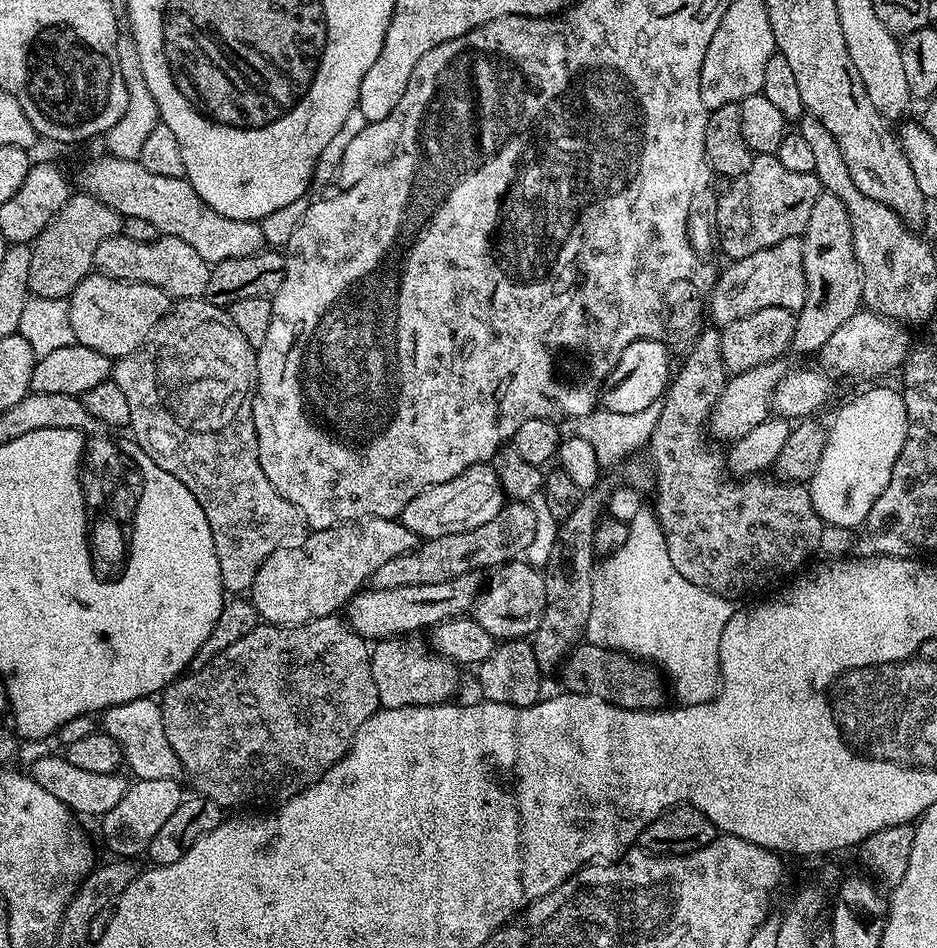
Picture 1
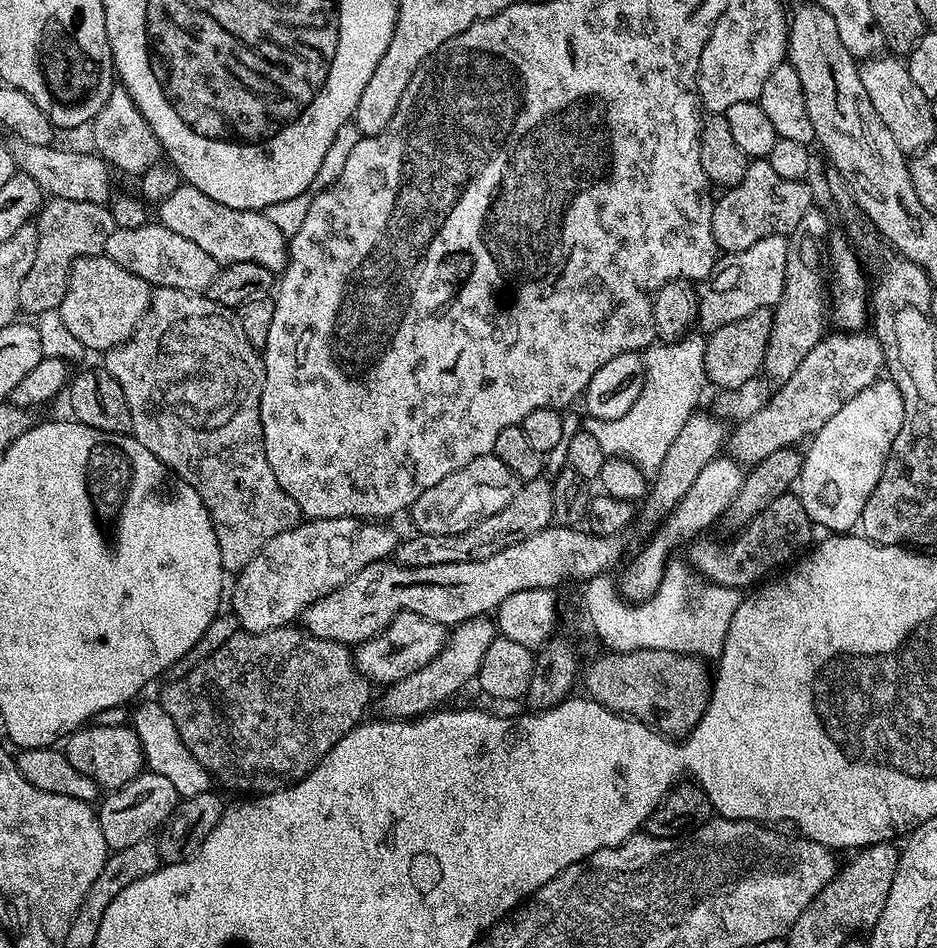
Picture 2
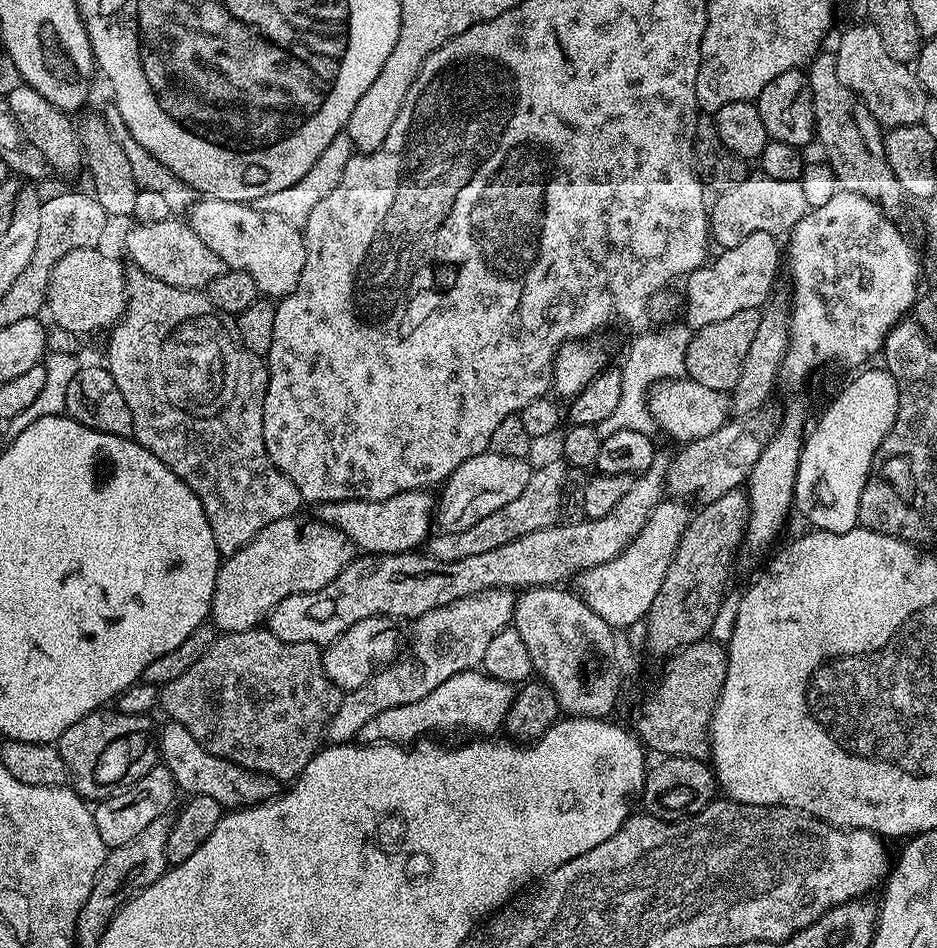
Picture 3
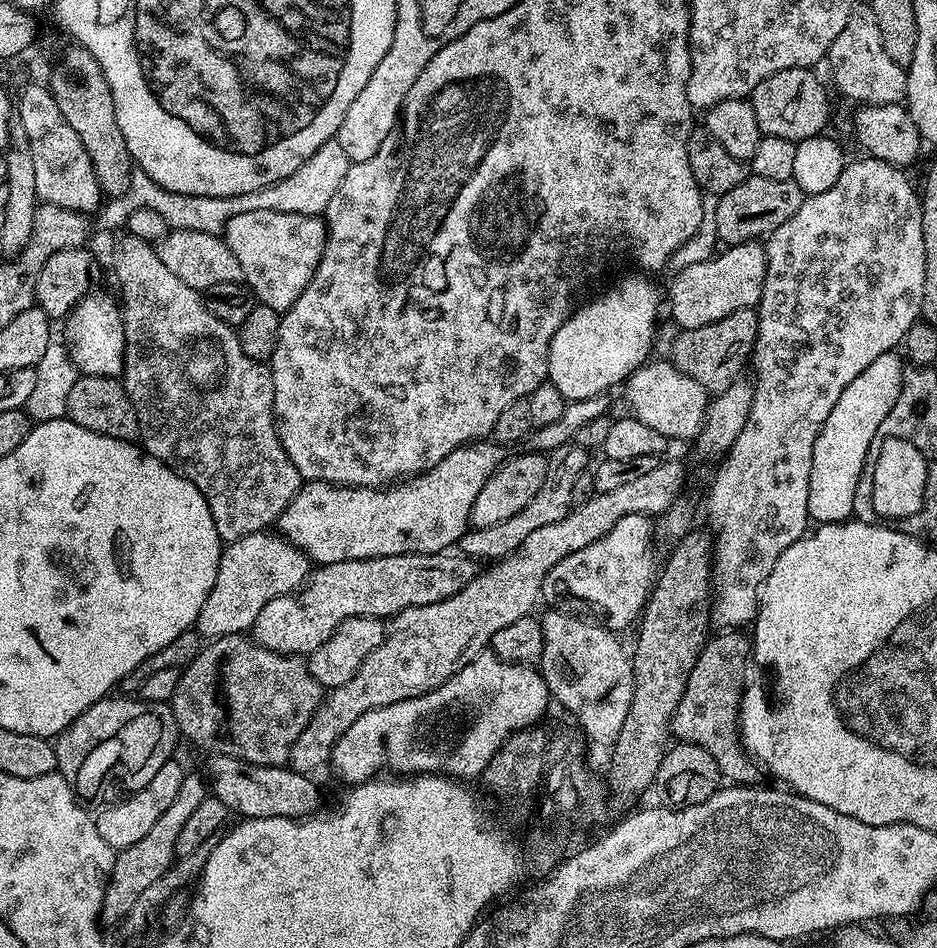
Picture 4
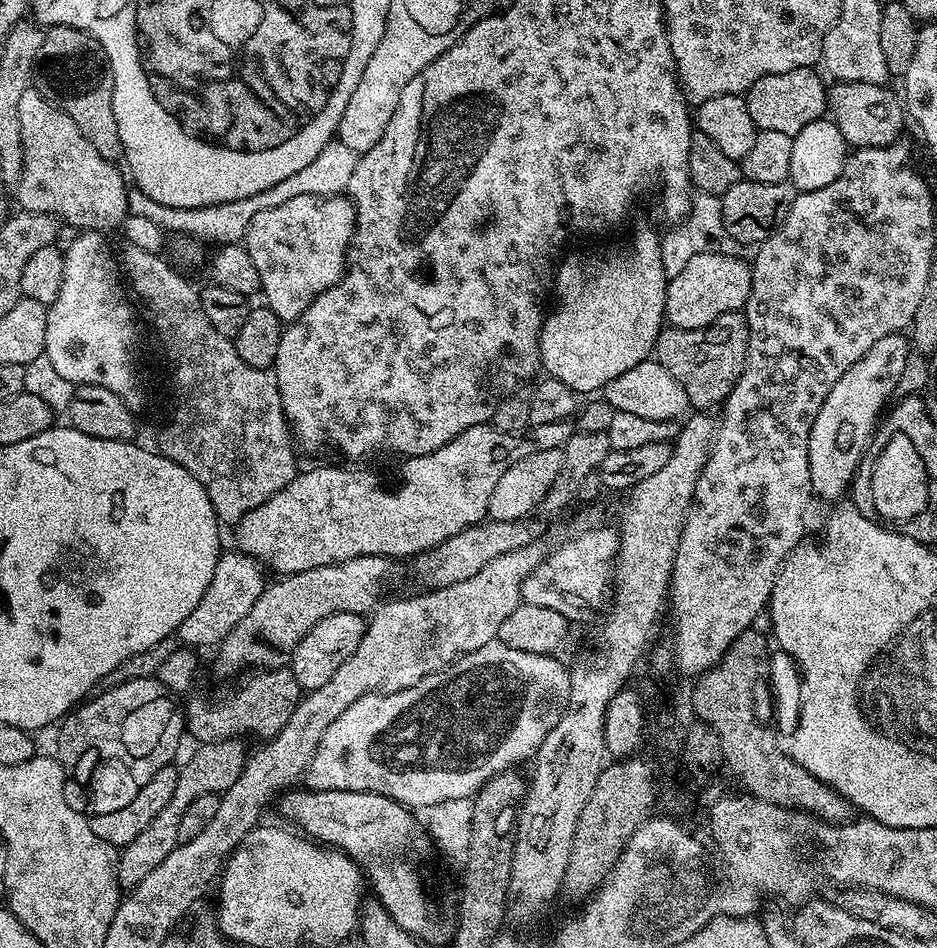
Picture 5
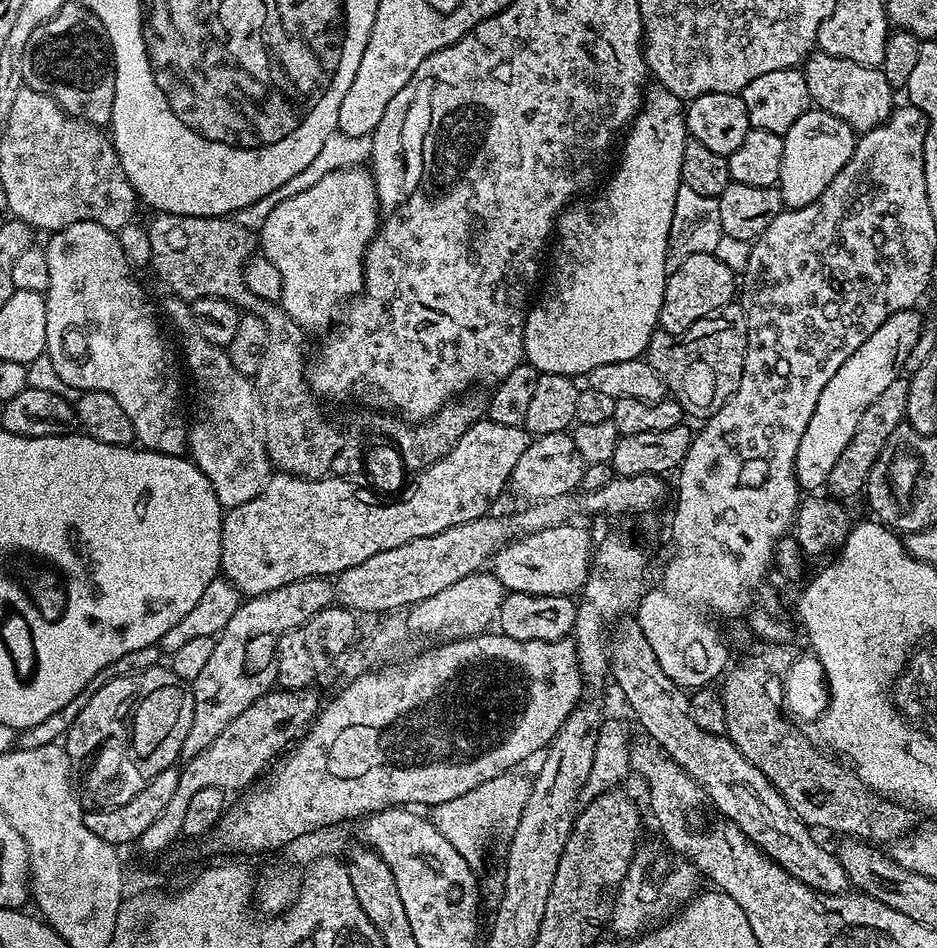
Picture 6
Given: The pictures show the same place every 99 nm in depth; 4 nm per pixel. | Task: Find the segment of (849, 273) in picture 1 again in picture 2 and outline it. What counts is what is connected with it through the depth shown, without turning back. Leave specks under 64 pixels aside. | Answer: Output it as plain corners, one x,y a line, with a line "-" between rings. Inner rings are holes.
813,206
802,214
802,222
798,222
786,237
784,289
782,298
772,308
770,342
766,346
762,367
769,381
788,380
790,374
798,370
802,358
806,358
806,354
810,354
810,350
814,350
817,342
826,335
826,280
820,277
820,260
822,264
822,245
829,236
827,214
819,206

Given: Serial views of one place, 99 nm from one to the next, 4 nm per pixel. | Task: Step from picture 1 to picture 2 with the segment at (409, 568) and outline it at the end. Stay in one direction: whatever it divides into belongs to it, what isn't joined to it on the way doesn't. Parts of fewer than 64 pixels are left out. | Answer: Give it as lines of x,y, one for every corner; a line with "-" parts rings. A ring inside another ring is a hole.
544,478
525,480
521,483
518,494
514,494
514,498
510,498
510,502
506,502
506,506
502,506
498,514
482,518
482,522
470,526
470,530
462,530
462,534
412,534
409,540
401,539
397,543
394,560
407,568
417,568
490,558
490,554
498,554
498,550
506,550
506,546
514,546
552,523
551,483

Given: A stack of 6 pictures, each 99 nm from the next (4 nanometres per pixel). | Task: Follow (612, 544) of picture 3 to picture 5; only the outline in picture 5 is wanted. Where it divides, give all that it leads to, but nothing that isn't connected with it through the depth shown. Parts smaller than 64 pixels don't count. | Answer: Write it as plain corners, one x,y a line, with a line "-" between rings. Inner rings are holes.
359,556
358,558
350,558
344,564
331,564
330,566
314,566
314,570
302,570
298,574
290,574
283,578
277,579
277,584
269,583
265,587
264,593
258,598
258,602
254,602
254,607
250,609
250,614
246,614
246,618
242,618
242,622
238,622
238,626
234,626
234,630
230,630
230,634
226,634
224,641
218,646
220,652
220,668
224,672
240,672
245,670
267,670
269,668
281,667
291,657
292,651
298,646
298,642
302,638
306,638
306,634
310,634
310,630
314,630
314,626
318,626
318,622
322,622
322,618
326,618
335,612
359,612
368,614
373,611
381,603
380,595
384,592
384,587
388,584
388,579
392,576
393,561
386,556

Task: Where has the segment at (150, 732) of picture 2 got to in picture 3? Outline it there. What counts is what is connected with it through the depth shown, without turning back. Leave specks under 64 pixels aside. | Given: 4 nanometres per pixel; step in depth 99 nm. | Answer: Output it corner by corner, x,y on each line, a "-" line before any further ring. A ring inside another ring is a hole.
169,719
167,723
168,725
158,732
158,756
163,767
172,771
176,787
181,793
188,792
189,797
214,798
214,802
218,802
224,810
251,808
253,804
264,804
268,800
276,799
278,782
274,777
239,768
226,758
210,754
197,742
194,734
186,730
186,726
174,719

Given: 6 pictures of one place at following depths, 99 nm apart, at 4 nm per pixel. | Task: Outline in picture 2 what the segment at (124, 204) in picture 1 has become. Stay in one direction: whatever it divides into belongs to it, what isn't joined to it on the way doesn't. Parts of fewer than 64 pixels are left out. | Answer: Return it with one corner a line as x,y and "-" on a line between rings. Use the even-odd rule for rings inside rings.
19,138
13,139
10,147
16,159
17,169
30,174
30,178
34,178
34,182
38,182
38,186
49,197
70,202
94,202
103,205
109,203
113,195
114,172
101,156
96,155
95,151
63,152
52,144
35,144
-
181,183
170,198
159,201
158,208
159,223
164,224
166,230
174,230
174,234
182,234
182,238
196,243
221,266
234,262
258,262
266,266
266,270
279,274
288,263
288,240
282,230
264,216
263,211
234,210
230,206
222,206
222,202
214,202
214,198
186,183

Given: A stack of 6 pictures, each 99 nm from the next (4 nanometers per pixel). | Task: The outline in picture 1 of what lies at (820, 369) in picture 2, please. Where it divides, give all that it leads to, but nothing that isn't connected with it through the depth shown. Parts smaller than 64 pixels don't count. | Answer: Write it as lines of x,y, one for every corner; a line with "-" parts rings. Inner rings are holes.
861,310
854,318
842,322
834,334
820,347
818,359
829,373
840,376
882,376
901,367
910,351
909,329
905,325
887,320
871,310

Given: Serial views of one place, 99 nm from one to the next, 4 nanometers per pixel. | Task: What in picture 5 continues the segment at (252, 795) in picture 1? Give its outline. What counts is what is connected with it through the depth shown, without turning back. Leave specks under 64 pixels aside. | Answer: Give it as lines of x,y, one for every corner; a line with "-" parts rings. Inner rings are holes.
291,667
256,670
244,678
233,692
226,693
221,700
211,700
208,696
191,697
193,700
188,708
186,704
186,728
190,736
192,732
196,742
216,744
219,740
248,736
271,738
278,735
286,722
290,722
290,714
294,714
302,699
301,686
294,678

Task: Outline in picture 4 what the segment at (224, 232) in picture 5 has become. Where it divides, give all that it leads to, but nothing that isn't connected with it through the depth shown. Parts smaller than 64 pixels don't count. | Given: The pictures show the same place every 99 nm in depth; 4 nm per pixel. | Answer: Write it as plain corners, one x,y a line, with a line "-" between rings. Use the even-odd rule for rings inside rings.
335,138
328,140
290,178
282,178
282,182
274,182
262,190
254,190
250,194
238,194
237,196
191,196
190,194
178,194
174,190
166,190
150,174
136,170
133,171
130,190
126,194
109,199
103,205
104,216
97,215
94,220
100,228
123,229
128,223
130,214
134,210
155,210
169,229
172,230
198,230
202,234
220,234
224,227
235,218
237,214
246,214
250,210
278,210
286,214
306,214
307,216
320,216
327,213
330,206
330,198
342,186
342,178
346,178
346,170
350,161
346,158
342,146

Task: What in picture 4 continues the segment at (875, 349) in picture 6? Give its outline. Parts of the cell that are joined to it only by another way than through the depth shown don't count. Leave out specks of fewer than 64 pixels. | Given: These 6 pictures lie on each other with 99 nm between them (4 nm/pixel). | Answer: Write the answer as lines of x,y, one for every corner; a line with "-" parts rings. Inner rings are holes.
895,351
878,354
878,358
874,358
874,362
870,362
870,366
866,366
866,370
842,390
842,398
834,402
834,410
830,410
830,418
826,418
814,442
808,514
817,525
843,524
853,515
854,490
858,490
870,442
874,442
878,426
886,422
886,414
894,410
894,402
898,402
902,390
906,364
896,355

